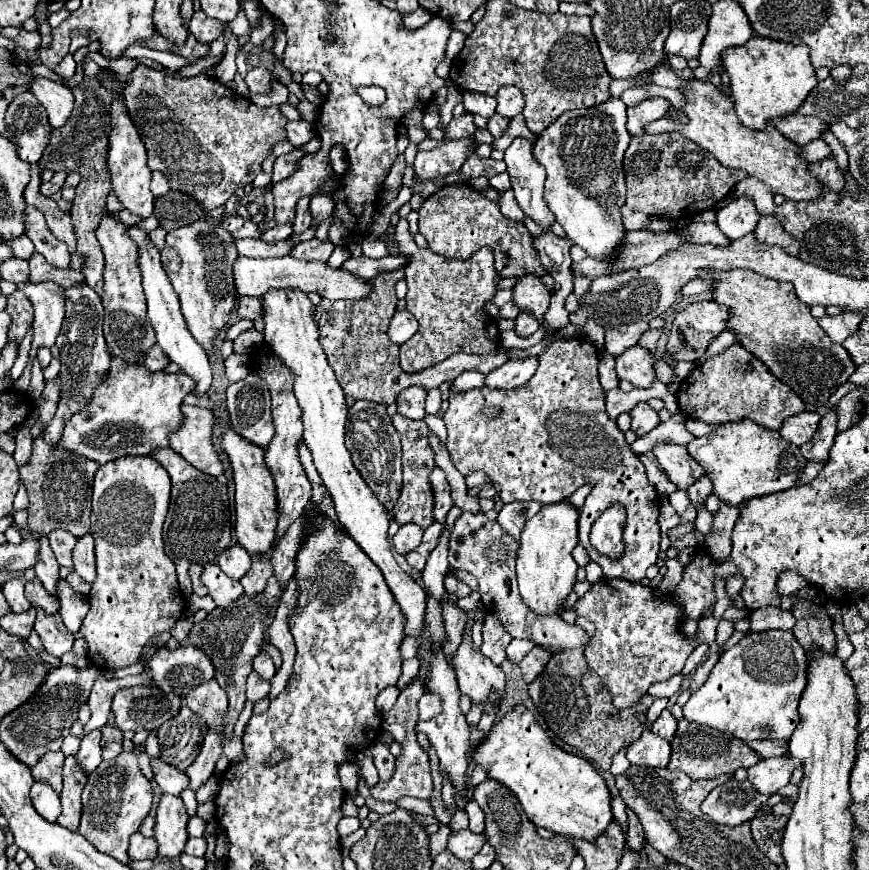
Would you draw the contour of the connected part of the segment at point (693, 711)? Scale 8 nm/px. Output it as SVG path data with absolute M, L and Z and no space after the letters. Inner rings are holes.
M750 632L720 654L708 682L686 702L684 718L732 734L744 742L756 738L788 740L798 726L798 702L806 686L806 668L806 650L796 642L792 632Z

